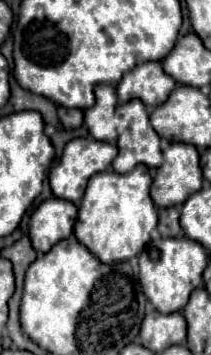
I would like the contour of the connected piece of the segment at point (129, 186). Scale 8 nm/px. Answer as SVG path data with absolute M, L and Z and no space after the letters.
M138 165L134 171L124 173L124 175L114 173L114 171L96 173L96 177L88 181L86 193L82 197L82 205L78 207L78 219L74 225L76 239L94 257L98 257L104 263L116 263L116 261L126 261L126 259L136 257L144 249L144 245L150 241L150 233L158 223L158 209L154 207L154 201L150 197L150 185L152 185L152 177L146 165Z

